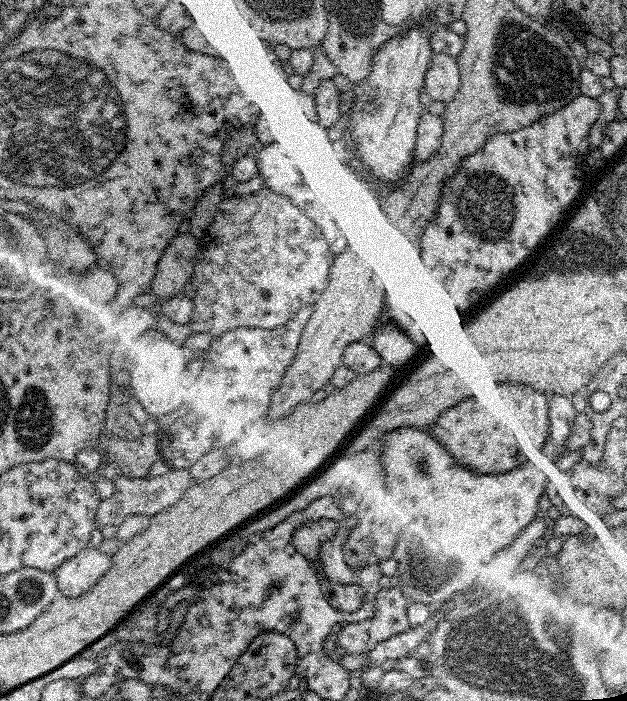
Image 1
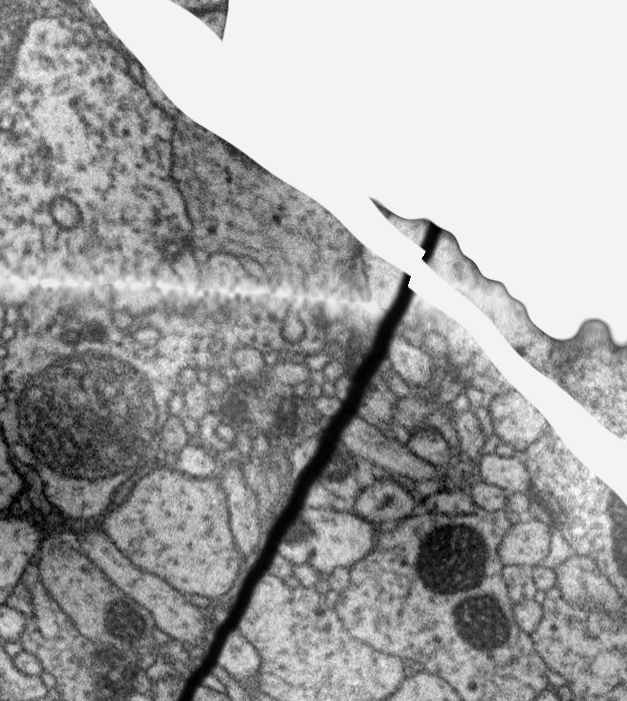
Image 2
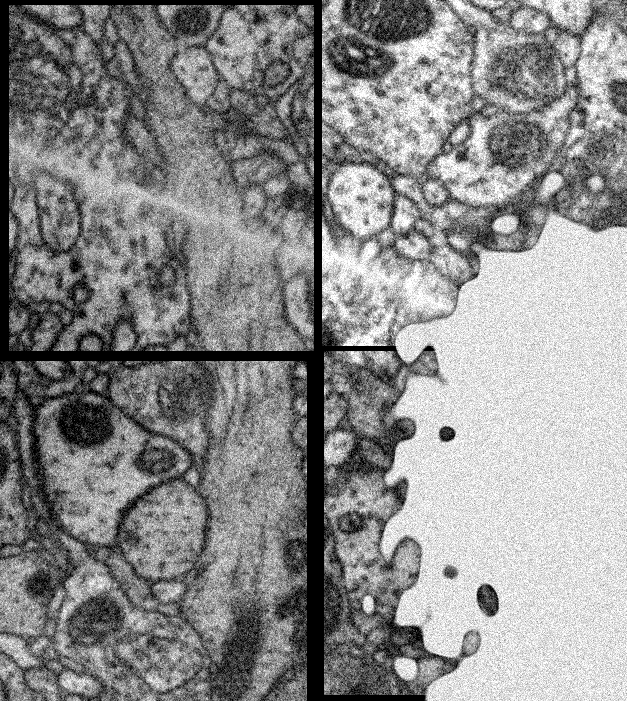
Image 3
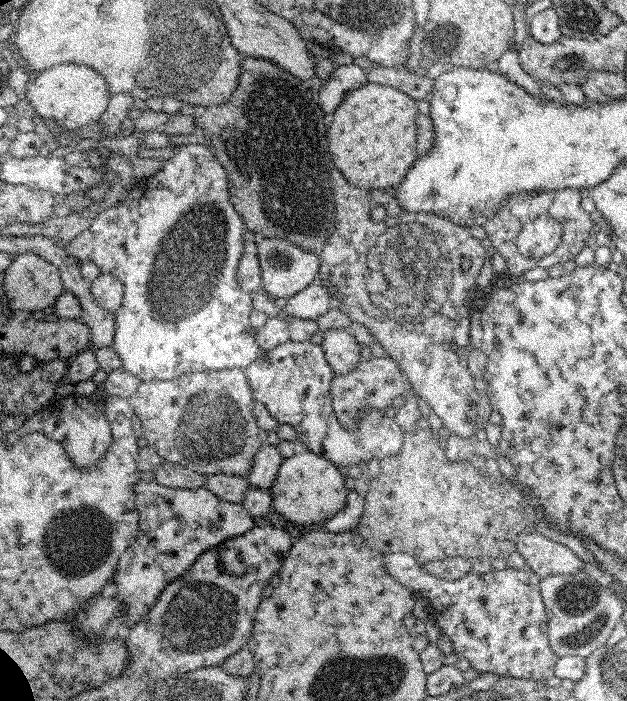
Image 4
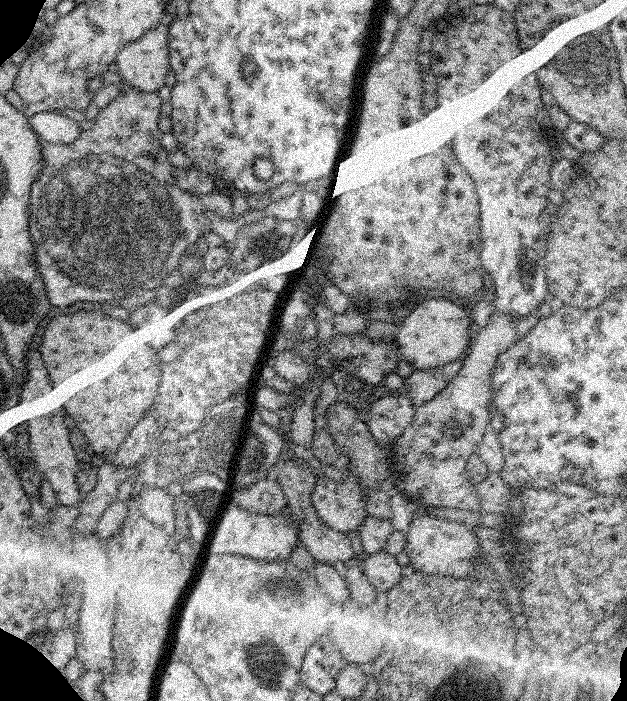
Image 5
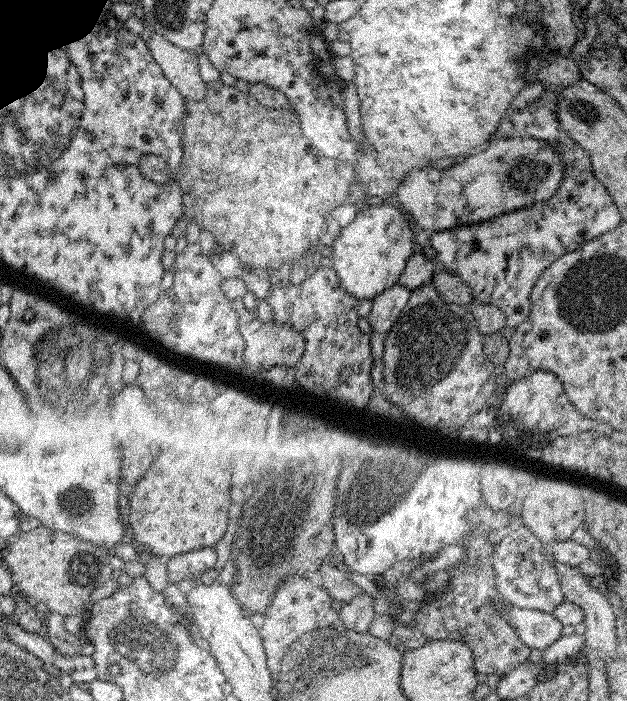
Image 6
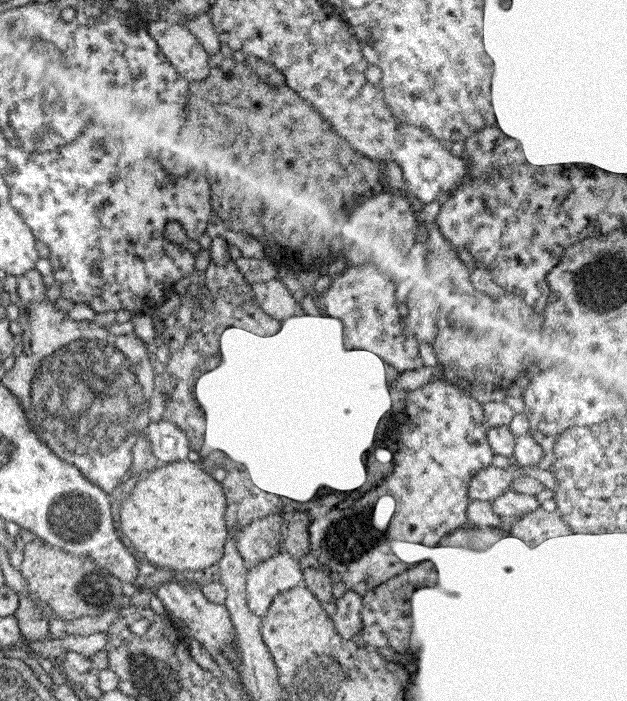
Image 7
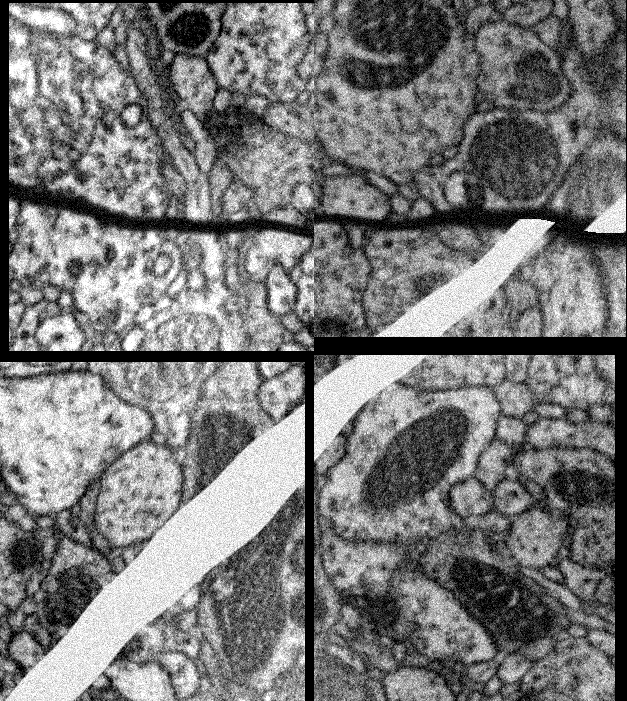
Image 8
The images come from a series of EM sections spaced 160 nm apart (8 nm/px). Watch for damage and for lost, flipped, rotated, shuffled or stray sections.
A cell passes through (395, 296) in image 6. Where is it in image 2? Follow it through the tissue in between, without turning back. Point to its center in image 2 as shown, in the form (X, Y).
(409, 362)

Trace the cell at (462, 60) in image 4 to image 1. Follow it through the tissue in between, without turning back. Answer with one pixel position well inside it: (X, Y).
(614, 570)

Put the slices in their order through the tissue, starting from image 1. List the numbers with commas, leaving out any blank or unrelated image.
1, 3, 8, 4, 6, 7, 5, 2

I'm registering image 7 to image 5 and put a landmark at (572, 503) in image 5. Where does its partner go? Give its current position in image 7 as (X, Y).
(597, 278)

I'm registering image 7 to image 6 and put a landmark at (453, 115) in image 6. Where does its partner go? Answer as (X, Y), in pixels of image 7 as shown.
(458, 101)

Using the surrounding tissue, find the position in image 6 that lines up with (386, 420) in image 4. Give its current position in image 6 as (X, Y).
(260, 280)

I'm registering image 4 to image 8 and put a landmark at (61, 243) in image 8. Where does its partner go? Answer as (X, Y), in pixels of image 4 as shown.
(588, 315)

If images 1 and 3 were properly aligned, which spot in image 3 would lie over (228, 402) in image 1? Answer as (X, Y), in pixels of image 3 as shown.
(327, 273)

